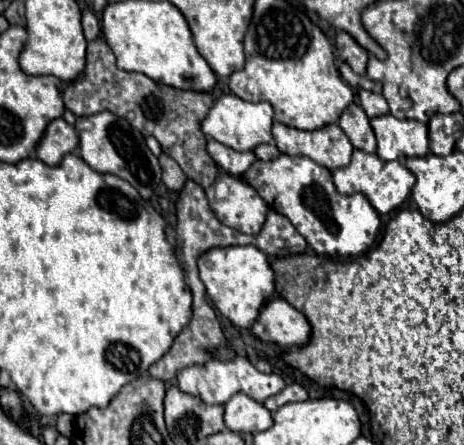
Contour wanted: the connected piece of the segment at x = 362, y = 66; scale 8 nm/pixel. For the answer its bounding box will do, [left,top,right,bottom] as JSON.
[336,32,368,76]

